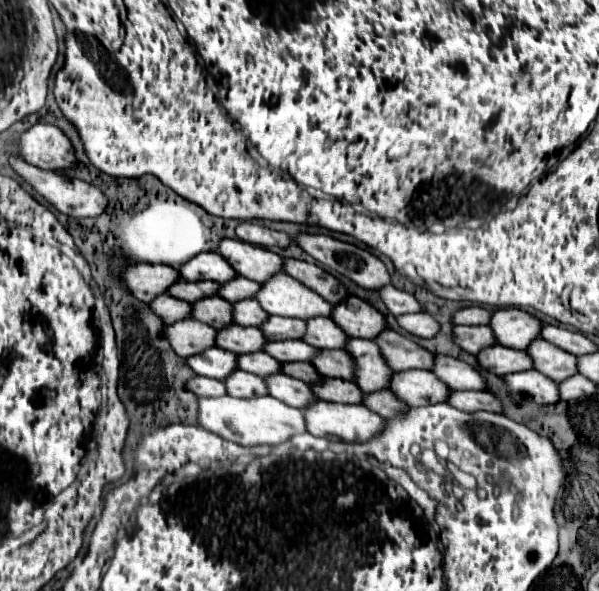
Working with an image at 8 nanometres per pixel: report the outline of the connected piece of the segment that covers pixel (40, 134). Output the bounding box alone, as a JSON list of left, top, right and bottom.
[20,123,76,169]

